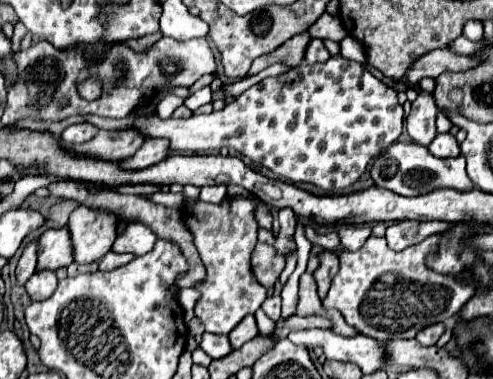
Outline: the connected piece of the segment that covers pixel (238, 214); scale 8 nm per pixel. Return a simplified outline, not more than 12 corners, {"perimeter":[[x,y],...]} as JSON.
{"perimeter":[[187,199],[205,279],[195,315],[227,335],[267,297],[251,267],[257,203]]}

